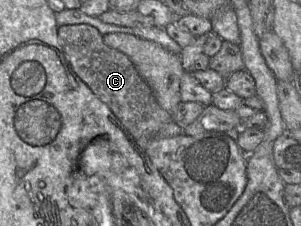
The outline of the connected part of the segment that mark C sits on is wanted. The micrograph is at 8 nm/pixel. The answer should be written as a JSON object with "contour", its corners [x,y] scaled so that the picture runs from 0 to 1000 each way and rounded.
{"contour":[[[289,106],[193,115],[189,150],[216,257],[252,332],[362,473],[432,611],[482,655],[485,628],[571,531],[571,504],[528,469],[429,252],[355,204],[342,155]]]}

